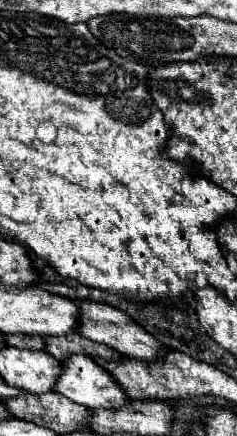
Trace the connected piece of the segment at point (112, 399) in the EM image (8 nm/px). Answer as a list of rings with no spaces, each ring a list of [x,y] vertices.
[[[71,356],[63,362],[63,374],[59,376],[55,390],[87,408],[123,408],[131,402],[125,390],[115,378],[89,356]]]

